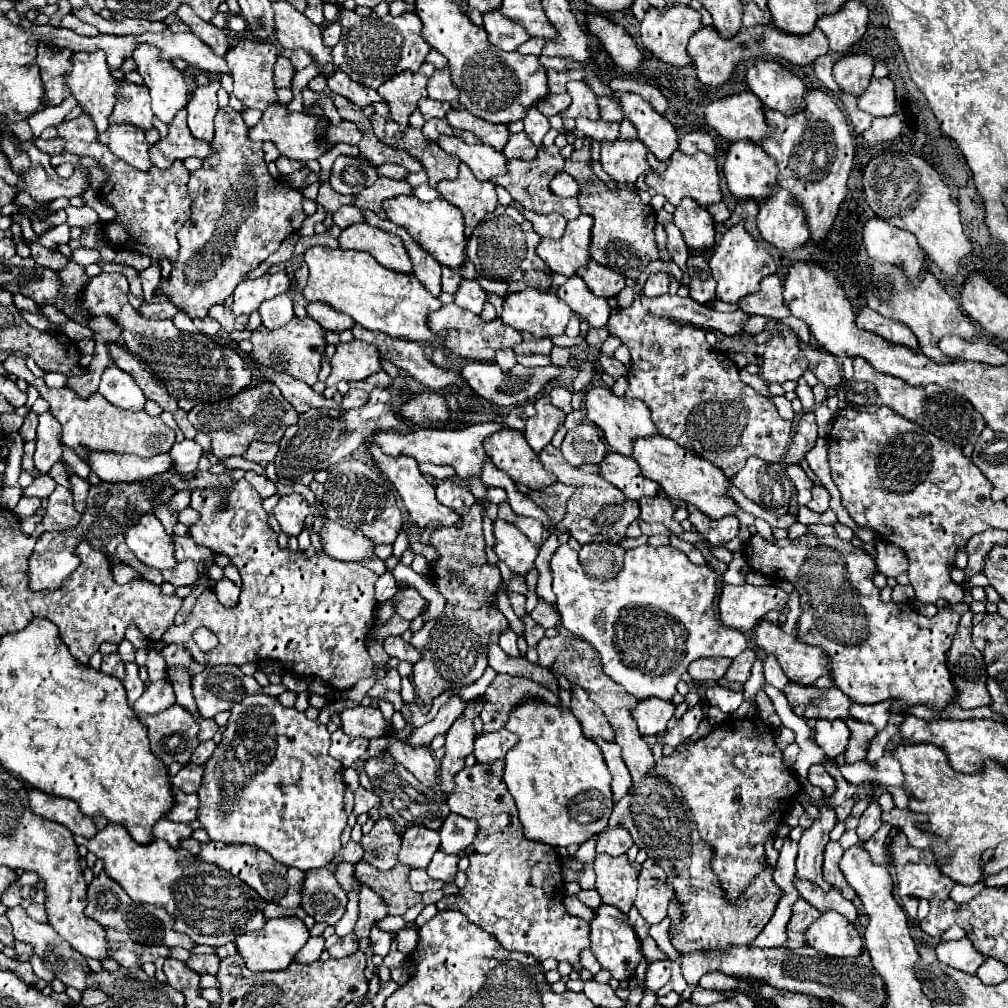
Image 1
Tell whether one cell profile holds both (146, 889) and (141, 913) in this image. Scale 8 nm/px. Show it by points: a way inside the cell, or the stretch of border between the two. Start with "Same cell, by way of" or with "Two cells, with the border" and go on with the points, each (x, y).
Two cells, with the border (120, 884), (129, 895), (129, 898), (132, 898), (135, 902), (160, 906), (169, 914)

